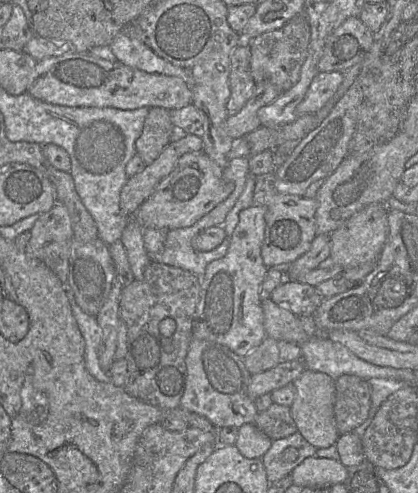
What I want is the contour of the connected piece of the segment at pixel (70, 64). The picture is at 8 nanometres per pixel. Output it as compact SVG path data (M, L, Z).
M75 51L37 61L27 93L44 102L69 107L114 107L122 110L162 107L171 111L193 103L190 87L179 77L147 73L119 61L110 62Z

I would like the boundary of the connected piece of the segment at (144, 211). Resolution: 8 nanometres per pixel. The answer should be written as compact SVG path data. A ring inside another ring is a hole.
M204 152L186 153L180 157L172 172L160 182L131 219L143 229L170 231L190 227L223 202L233 189L234 184L223 179L223 169Z

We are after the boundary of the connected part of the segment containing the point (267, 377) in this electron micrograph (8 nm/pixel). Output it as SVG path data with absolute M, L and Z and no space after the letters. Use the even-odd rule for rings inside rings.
M302 358L280 361L271 369L251 375L247 394L255 403L257 397L267 393L271 395L274 390L292 383L305 369Z

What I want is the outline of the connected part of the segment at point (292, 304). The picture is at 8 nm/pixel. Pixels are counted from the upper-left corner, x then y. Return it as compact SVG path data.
M285 279L275 288L270 299L298 317L309 317L315 314L324 298L315 286Z

